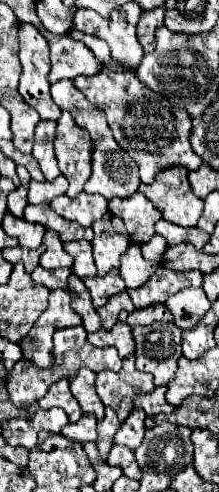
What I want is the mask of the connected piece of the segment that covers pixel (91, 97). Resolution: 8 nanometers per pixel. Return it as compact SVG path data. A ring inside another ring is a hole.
M69 30L69 36L74 40L81 40L101 62L99 74L77 76L73 78L73 84L87 96L89 102L97 104L105 112L115 140L139 164L141 182L153 182L153 178L157 178L161 170L167 170L175 164L185 166L189 172L197 170L197 166L201 166L203 162L201 158L197 158L197 154L193 154L193 148L189 146L189 134L193 128L191 116L185 110L171 106L165 98L159 98L157 92L141 84L133 70L123 70L119 64L115 64L109 56L105 40L77 30Z

